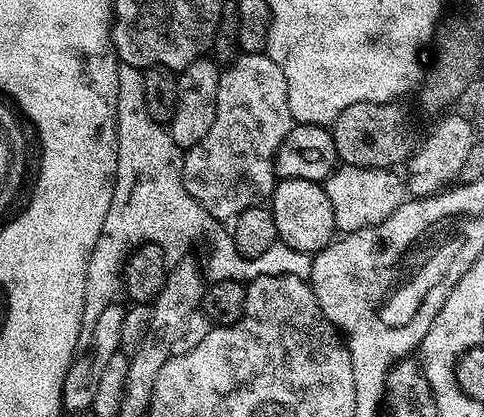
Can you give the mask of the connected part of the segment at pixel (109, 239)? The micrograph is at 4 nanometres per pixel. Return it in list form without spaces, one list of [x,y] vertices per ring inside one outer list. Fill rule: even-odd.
[[[124,64],[118,65],[117,67],[117,79],[119,80],[119,88],[117,89],[117,173],[113,175],[113,195],[111,196],[111,208],[107,208],[107,216],[103,220],[103,228],[99,232],[99,238],[95,240],[95,248],[91,252],[89,257],[89,263],[87,264],[87,272],[85,273],[85,295],[83,296],[83,318],[81,320],[81,335],[77,341],[78,351],[85,352],[88,351],[89,345],[91,344],[91,332],[95,328],[95,320],[99,320],[99,315],[102,314],[103,308],[114,305],[115,299],[113,298],[123,286],[123,267],[127,257],[127,252],[132,251],[138,246],[142,246],[144,242],[154,242],[161,249],[162,255],[166,259],[173,258],[172,260],[181,260],[186,257],[185,254],[189,250],[189,245],[192,242],[197,242],[201,237],[204,236],[207,241],[209,241],[210,246],[213,248],[213,252],[209,256],[209,270],[207,266],[207,274],[210,279],[214,282],[222,282],[223,280],[235,280],[236,282],[242,284],[248,284],[256,280],[259,276],[283,276],[284,274],[290,274],[296,278],[308,279],[309,270],[313,267],[312,257],[303,252],[299,252],[295,248],[290,246],[285,246],[281,241],[275,243],[271,248],[267,248],[267,252],[263,252],[263,256],[255,256],[254,258],[244,258],[239,251],[235,248],[233,243],[232,233],[228,229],[225,230],[220,221],[215,218],[211,218],[209,213],[204,210],[199,203],[193,199],[192,196],[187,192],[187,188],[183,184],[183,168],[185,167],[185,161],[183,159],[183,150],[177,144],[171,136],[169,135],[166,127],[162,123],[156,122],[151,116],[151,112],[147,112],[147,100],[145,99],[145,75],[142,73],[138,67],[126,66]]]

